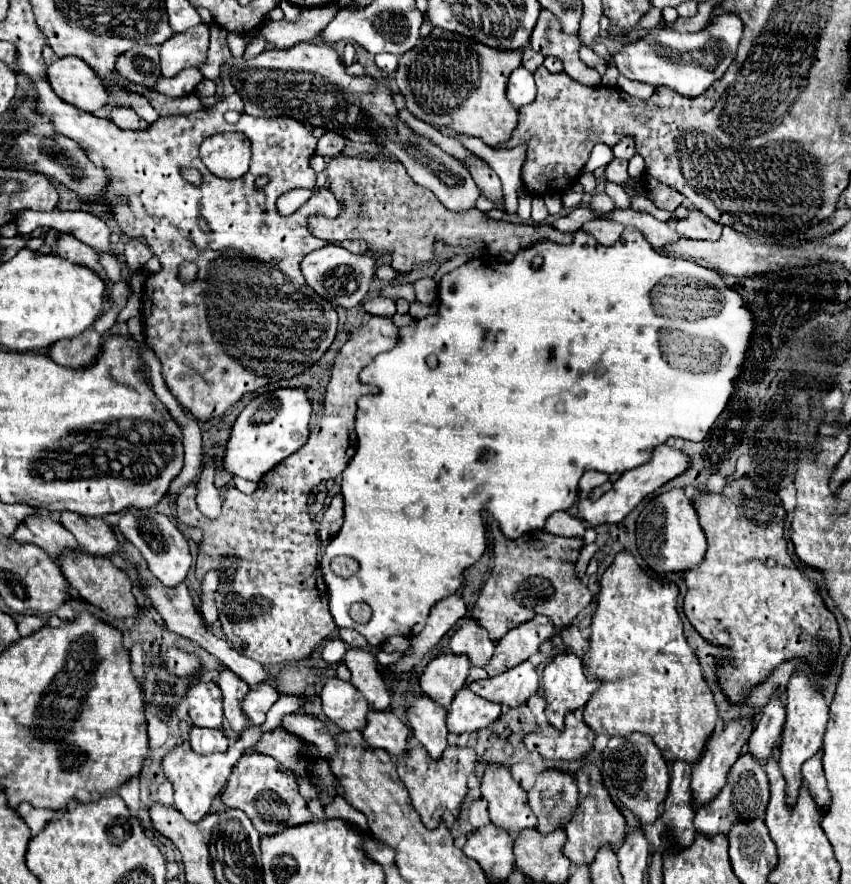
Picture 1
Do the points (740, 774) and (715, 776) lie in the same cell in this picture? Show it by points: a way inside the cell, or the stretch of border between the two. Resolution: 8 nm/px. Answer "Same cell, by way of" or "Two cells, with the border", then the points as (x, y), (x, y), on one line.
Two cells, with the border (695, 809), (709, 804), (718, 797), (722, 788), (727, 784), (728, 774), (732, 766), (741, 756)

